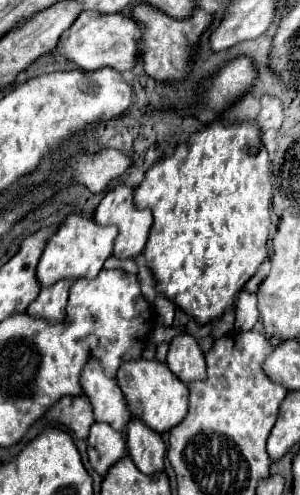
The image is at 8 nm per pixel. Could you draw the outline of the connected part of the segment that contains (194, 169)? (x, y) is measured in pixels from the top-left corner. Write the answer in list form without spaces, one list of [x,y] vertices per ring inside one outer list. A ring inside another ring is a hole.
[[[214,121],[190,135],[188,141],[174,147],[170,157],[160,159],[146,171],[144,181],[134,189],[134,203],[148,207],[154,215],[144,255],[158,279],[158,291],[202,325],[218,319],[268,257],[272,169],[268,151],[260,141],[258,123]]]

